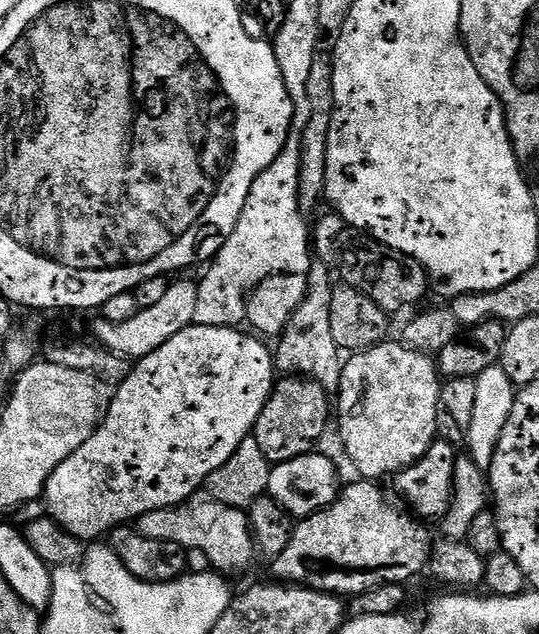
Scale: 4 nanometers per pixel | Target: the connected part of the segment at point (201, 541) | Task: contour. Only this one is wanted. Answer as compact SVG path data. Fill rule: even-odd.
M198 493L186 503L174 507L155 509L136 519L135 526L143 537L151 537L151 541L171 541L186 551L199 549L207 553L210 568L221 573L241 571L251 566L253 558L259 555L253 530L249 528L248 514L239 508L228 507L206 493Z

